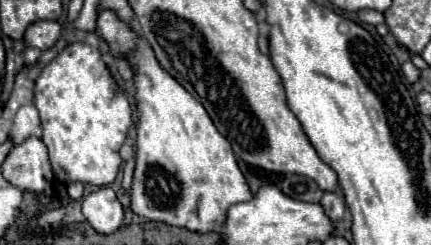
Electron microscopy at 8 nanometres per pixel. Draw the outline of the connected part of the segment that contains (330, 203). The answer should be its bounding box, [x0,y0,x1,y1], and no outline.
[320,193,346,223]

